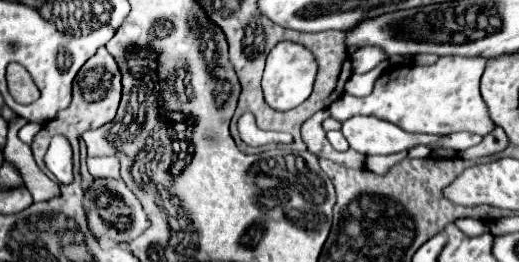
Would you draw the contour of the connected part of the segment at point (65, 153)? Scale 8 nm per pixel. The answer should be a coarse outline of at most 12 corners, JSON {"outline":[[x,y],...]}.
{"outline":[[53,137],[44,162],[60,184],[73,181],[73,151]]}

